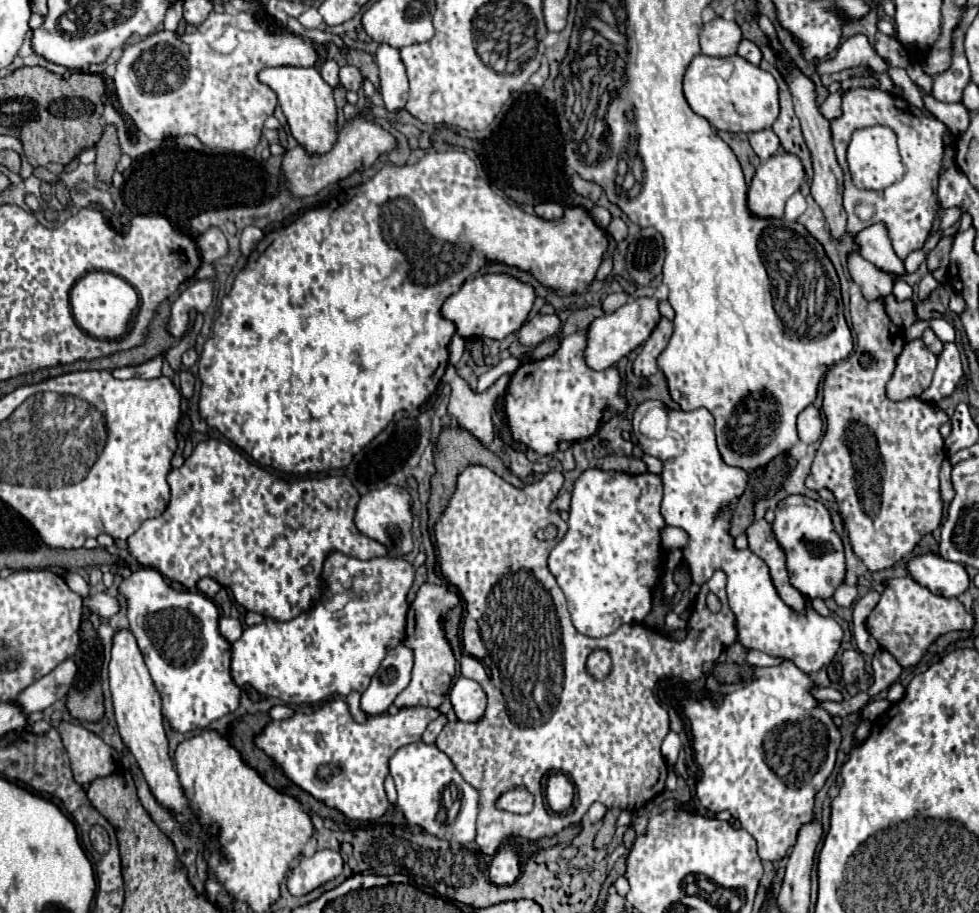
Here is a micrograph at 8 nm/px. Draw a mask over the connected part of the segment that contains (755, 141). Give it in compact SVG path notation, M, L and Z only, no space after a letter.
M771 128L753 132L753 134L749 136L749 142L751 142L755 154L757 154L761 160L767 160L767 158L771 158L773 154L777 154L777 148L779 148L779 138L775 136L775 132L773 132Z

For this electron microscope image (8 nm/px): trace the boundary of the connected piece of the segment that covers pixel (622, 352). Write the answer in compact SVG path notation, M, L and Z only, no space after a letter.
M637 298L631 304L621 306L613 314L595 318L585 332L587 334L587 346L585 346L583 358L585 358L587 366L591 366L593 370L605 370L605 368L613 366L617 360L627 356L631 350L635 350L639 344L643 344L651 336L653 328L659 322L659 316L661 314L657 310L655 298Z

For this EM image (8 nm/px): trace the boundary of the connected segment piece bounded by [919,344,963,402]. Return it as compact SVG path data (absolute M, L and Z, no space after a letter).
M945 344L943 354L939 356L933 384L919 398L927 402L939 402L941 398L951 396L957 390L961 376L963 376L963 370L961 370L959 350L955 344Z

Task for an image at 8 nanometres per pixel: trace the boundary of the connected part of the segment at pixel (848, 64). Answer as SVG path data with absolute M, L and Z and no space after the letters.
M855 34L847 38L839 48L835 58L818 62L815 65L815 71L819 75L831 74L847 70L847 68L857 68L865 66L871 74L881 74L887 70L885 60L877 54L877 50L871 46L867 36Z

